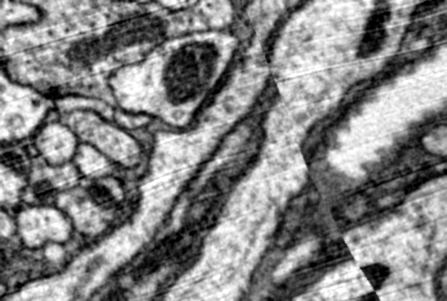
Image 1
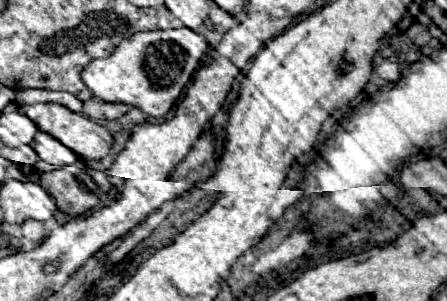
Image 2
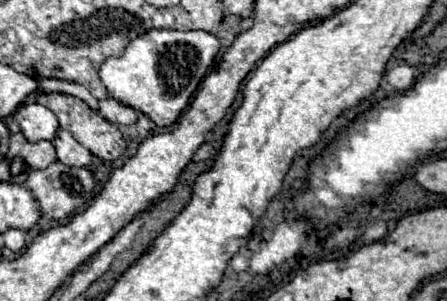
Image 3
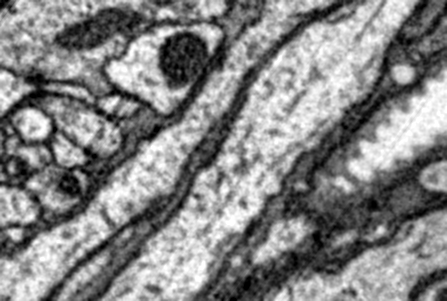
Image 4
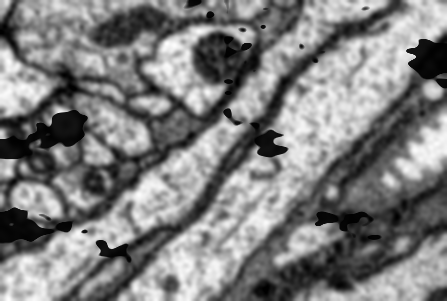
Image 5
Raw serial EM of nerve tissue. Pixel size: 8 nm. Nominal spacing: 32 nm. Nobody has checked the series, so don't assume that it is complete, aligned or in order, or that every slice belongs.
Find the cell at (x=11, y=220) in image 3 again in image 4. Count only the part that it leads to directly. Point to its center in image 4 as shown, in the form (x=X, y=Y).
(x=5, y=205)

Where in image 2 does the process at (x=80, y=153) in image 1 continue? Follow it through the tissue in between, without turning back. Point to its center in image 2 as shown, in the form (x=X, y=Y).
(x=52, y=152)

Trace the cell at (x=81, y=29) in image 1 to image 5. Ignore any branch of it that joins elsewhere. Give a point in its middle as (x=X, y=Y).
(x=81, y=20)

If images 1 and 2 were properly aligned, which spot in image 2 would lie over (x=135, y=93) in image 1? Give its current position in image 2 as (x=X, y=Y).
(x=109, y=85)

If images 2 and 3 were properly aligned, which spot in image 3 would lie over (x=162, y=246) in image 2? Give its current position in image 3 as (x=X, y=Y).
(x=145, y=256)

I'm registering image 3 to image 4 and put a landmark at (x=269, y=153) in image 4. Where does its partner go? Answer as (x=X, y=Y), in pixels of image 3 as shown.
(x=266, y=149)

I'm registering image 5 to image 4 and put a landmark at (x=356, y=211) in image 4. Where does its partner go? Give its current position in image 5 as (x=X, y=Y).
(x=380, y=223)

